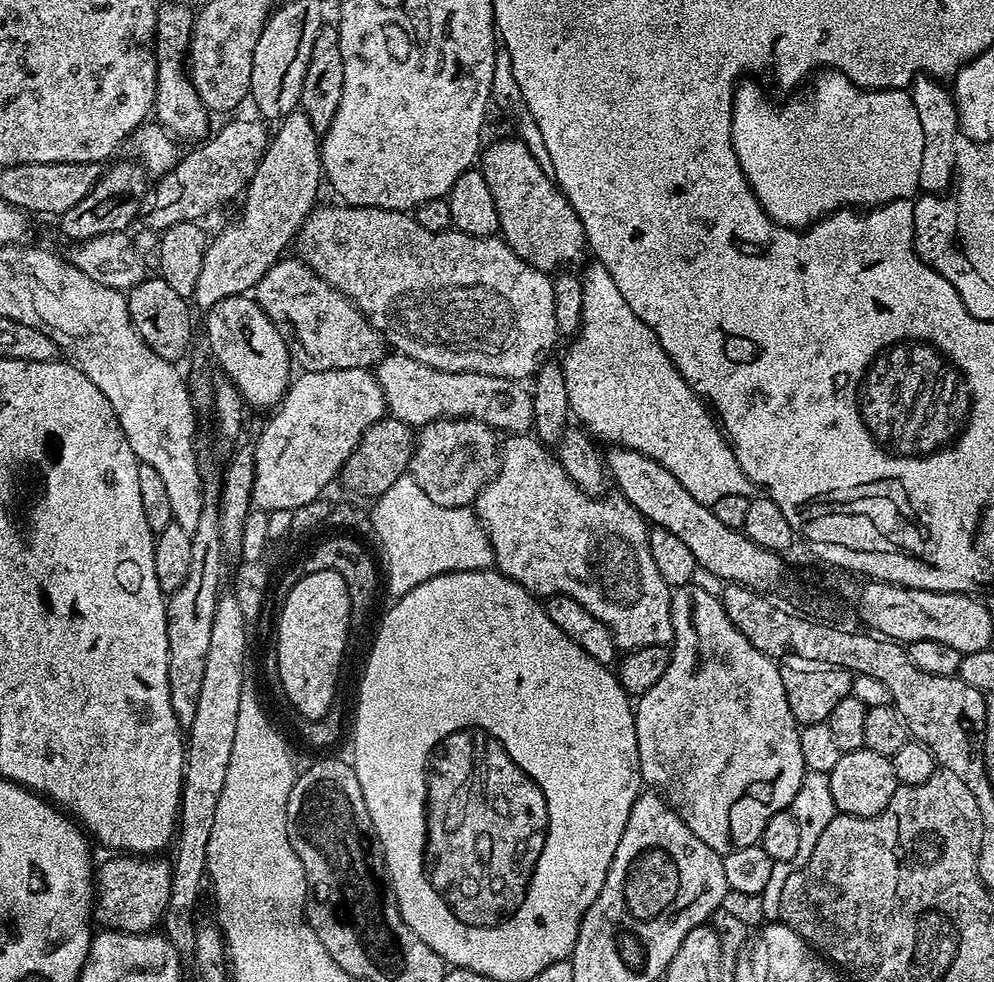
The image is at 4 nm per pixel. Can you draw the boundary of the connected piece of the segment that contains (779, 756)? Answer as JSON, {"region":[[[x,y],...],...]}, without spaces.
{"region":[[[691,582],[672,592],[672,635],[671,660],[662,678],[654,686],[646,690],[643,696],[635,701],[636,737],[638,738],[638,754],[640,755],[640,778],[645,785],[659,790],[666,797],[676,813],[694,830],[710,850],[718,853],[733,852],[742,846],[760,843],[762,830],[766,830],[766,822],[774,818],[774,814],[791,809],[794,794],[798,794],[798,786],[802,786],[802,778],[806,771],[802,762],[802,746],[798,746],[801,725],[796,723],[794,714],[790,714],[790,702],[786,702],[786,689],[782,687],[780,664],[762,650],[750,646],[744,635],[737,630],[734,622],[726,614],[719,595],[714,591],[707,592],[699,588],[696,582]]]}

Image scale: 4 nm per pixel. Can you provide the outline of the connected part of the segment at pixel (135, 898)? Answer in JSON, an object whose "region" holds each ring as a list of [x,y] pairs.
{"region":[[[112,854],[94,872],[94,916],[105,929],[150,932],[163,921],[170,902],[172,866],[156,854]]]}

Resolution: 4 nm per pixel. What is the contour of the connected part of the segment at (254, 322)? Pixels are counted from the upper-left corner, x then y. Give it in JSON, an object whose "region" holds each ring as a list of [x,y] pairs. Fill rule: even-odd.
{"region":[[[248,294],[222,298],[222,302],[207,309],[206,316],[212,356],[220,363],[223,375],[239,390],[245,405],[249,409],[275,409],[294,376],[294,361],[284,333]]]}

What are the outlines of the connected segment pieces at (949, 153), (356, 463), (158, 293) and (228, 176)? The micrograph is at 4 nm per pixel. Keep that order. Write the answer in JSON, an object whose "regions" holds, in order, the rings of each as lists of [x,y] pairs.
{"regions":[[[[923,74],[917,75],[910,85],[912,101],[918,106],[918,118],[922,118],[924,149],[922,150],[922,174],[920,187],[928,194],[947,193],[954,180],[956,170],[956,142],[960,130],[960,119],[956,113],[953,93],[943,88],[939,79]]],[[[385,418],[374,422],[362,434],[358,446],[346,458],[344,467],[340,469],[339,483],[344,483],[348,492],[357,492],[360,496],[375,498],[381,496],[398,478],[402,478],[408,472],[408,464],[412,460],[412,449],[414,447],[414,428],[409,424],[395,418]]],[[[156,274],[149,275],[133,288],[127,289],[126,295],[132,325],[134,330],[138,330],[142,342],[146,342],[146,346],[150,346],[150,350],[154,350],[158,358],[180,362],[192,344],[193,309],[189,301],[177,294],[172,287],[166,286],[166,282]]],[[[232,120],[217,132],[215,129],[203,142],[197,143],[193,152],[185,156],[183,153],[176,165],[159,177],[144,195],[139,214],[143,227],[163,230],[187,220],[200,222],[207,212],[214,211],[219,204],[228,204],[236,195],[239,197],[251,182],[269,147],[269,125],[256,120]]]]}

